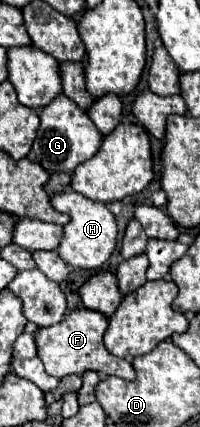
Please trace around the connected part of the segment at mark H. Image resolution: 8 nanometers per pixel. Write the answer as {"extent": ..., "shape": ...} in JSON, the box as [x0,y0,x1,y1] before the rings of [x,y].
{"extent":[50,190,116,270],"shape":[[[64,190],[64,192],[56,192],[50,196],[50,202],[52,206],[58,210],[58,212],[64,212],[70,216],[70,222],[64,226],[64,234],[62,234],[62,240],[56,248],[58,256],[70,264],[72,268],[86,268],[86,270],[98,270],[106,260],[108,256],[112,254],[112,250],[116,248],[116,220],[114,216],[108,212],[106,204],[100,204],[100,202],[94,202],[94,200],[88,200],[84,198],[82,194],[74,192],[74,190]]]}

